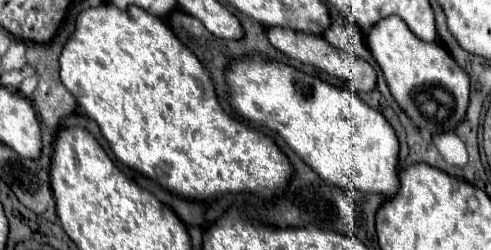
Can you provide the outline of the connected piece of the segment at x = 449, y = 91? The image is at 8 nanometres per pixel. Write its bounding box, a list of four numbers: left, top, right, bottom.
[367,17,469,133]

